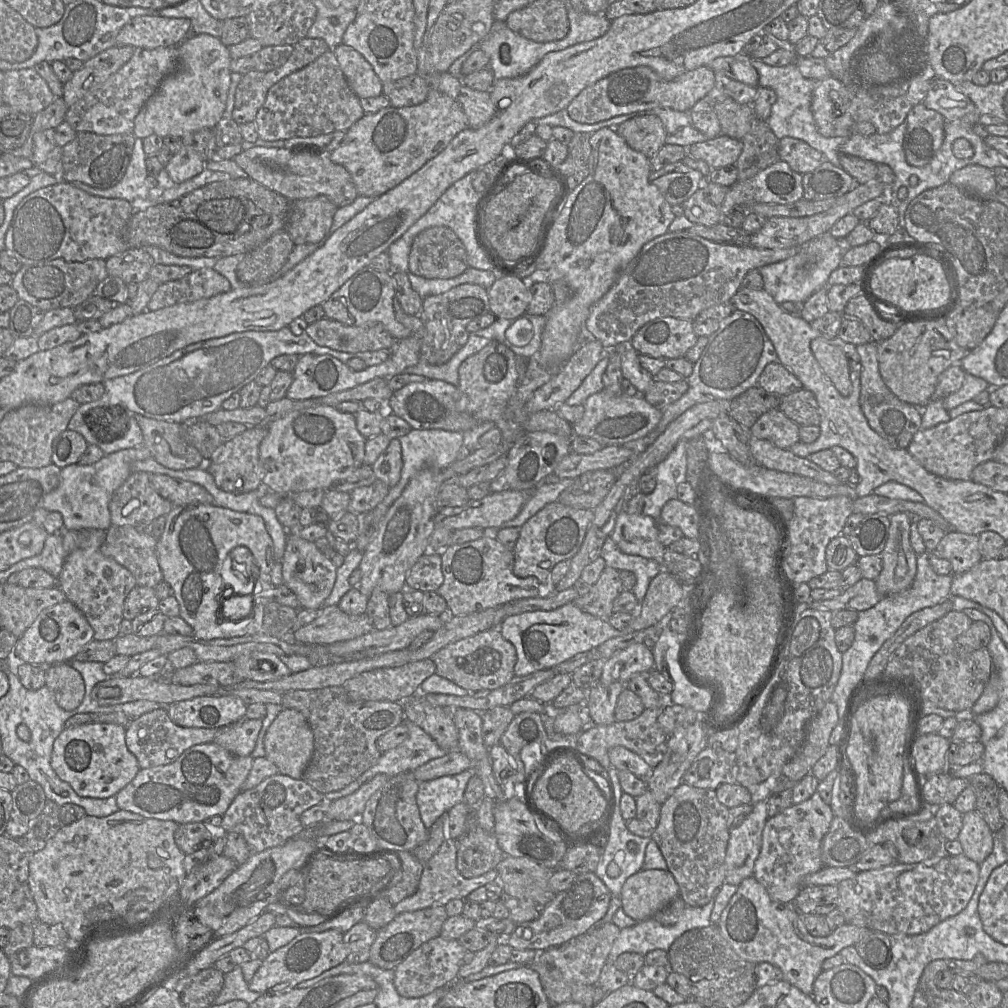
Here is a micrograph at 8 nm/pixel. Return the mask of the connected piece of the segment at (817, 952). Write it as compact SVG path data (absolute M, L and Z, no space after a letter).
M751 876L737 886L721 914L718 926L723 937L742 959L757 965L768 962L777 966L783 974L783 980L813 997L813 984L823 971L823 962L843 948L855 946L873 930L844 923L826 937L814 937L791 906L793 901L789 903L786 905L772 900L766 889Z

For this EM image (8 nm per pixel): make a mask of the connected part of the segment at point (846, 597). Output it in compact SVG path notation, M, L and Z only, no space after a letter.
M862 578L853 586L844 589L838 597L823 601L811 600L808 606L821 611L855 610L860 612L875 606L881 598L875 581Z

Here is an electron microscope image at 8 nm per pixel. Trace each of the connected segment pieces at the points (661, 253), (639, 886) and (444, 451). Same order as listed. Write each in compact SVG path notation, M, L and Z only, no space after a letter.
M688 229L668 231L643 245L621 269L612 287L591 306L585 323L586 328L605 349L611 349L619 343L631 341L642 326L657 318L675 317L694 321L703 310L713 305L730 303L750 270L786 260L792 257L797 249L764 249L751 245L722 244L693 234Z
M641 870L623 884L621 908L635 921L645 921L678 896L678 884L669 870Z
M412 429L408 434L399 438L402 452L403 466L399 482L389 489L387 496L379 505L390 505L403 492L410 479L424 467L432 467L443 470L458 460L458 452L463 445L463 433L440 429L416 430Z

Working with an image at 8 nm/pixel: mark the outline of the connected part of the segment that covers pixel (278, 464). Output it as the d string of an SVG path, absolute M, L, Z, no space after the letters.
M317 406L292 411L266 427L267 435L259 446L262 483L280 495L315 489L326 491L364 464L366 438L357 429L354 414L341 413L331 406Z

